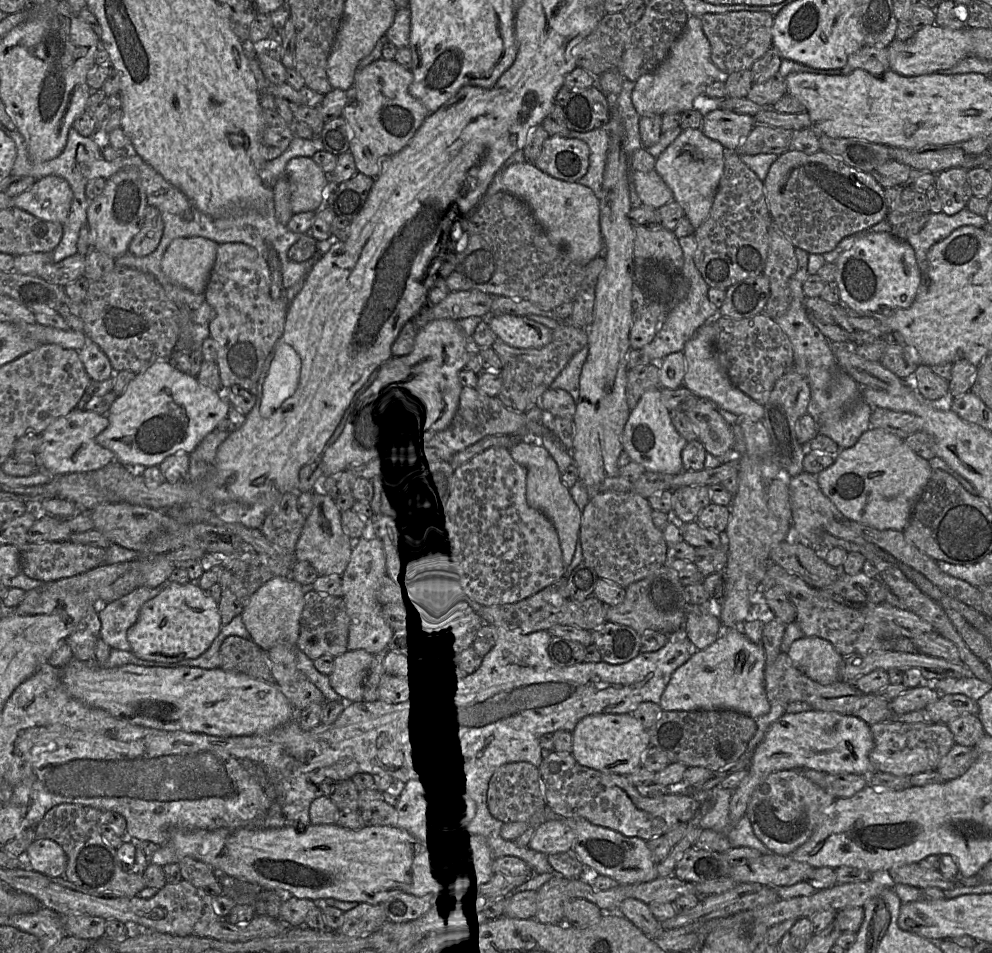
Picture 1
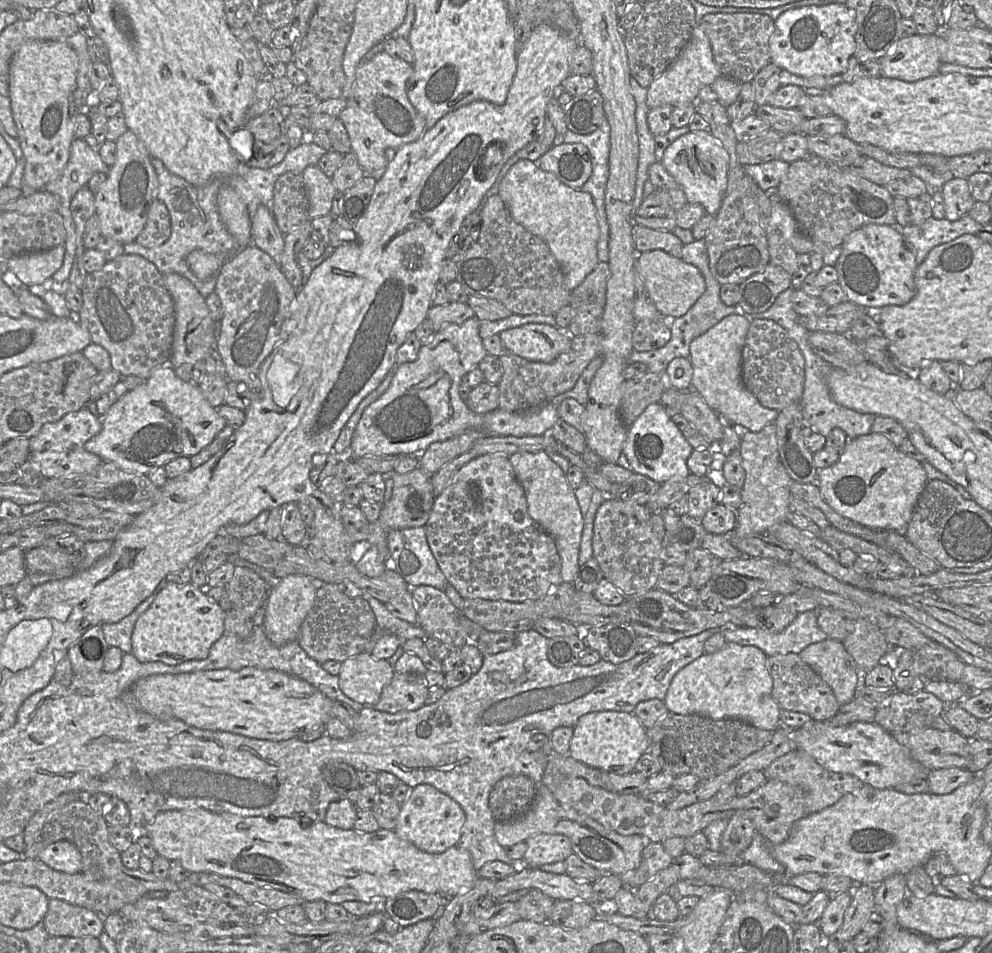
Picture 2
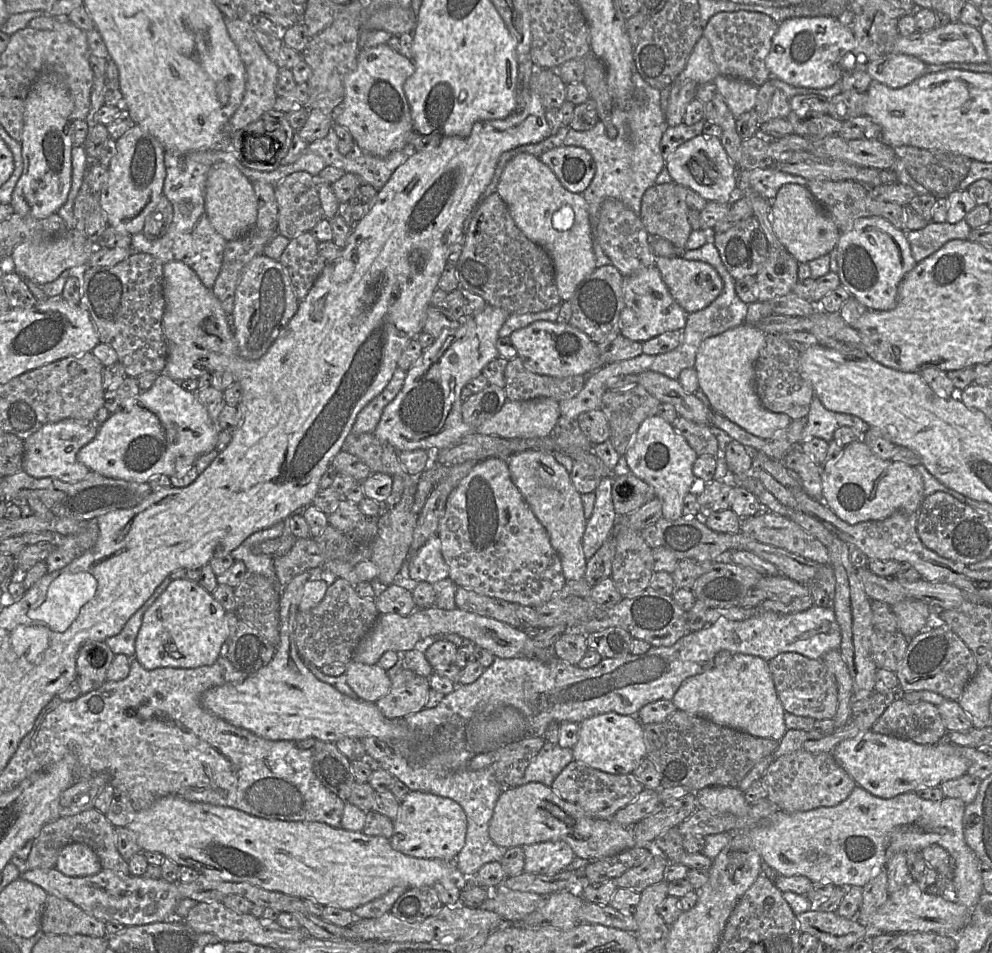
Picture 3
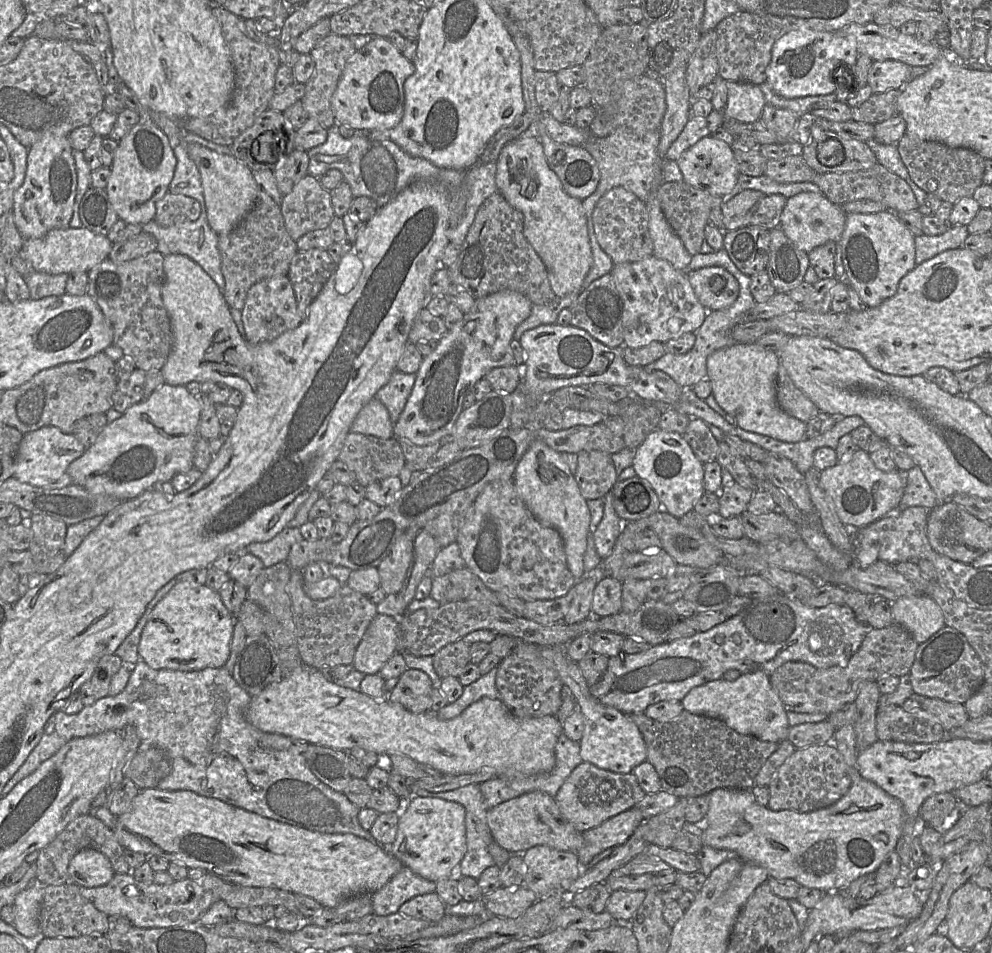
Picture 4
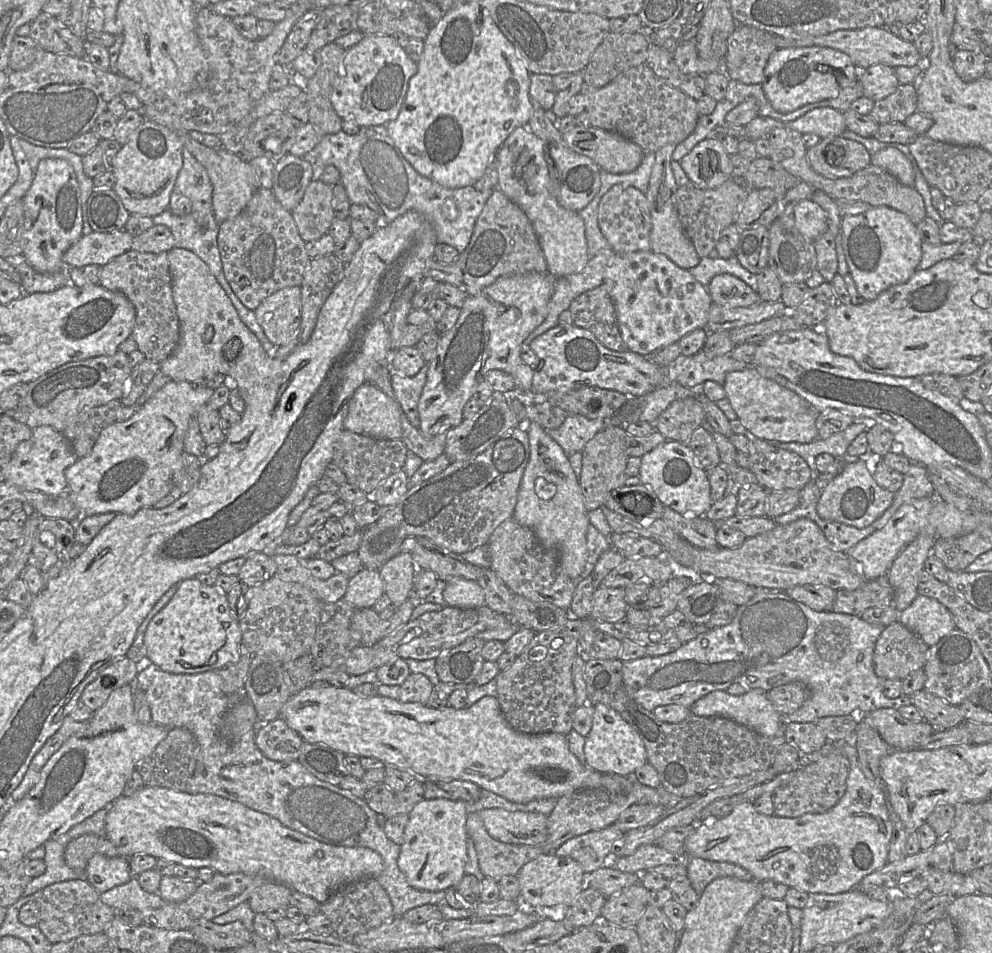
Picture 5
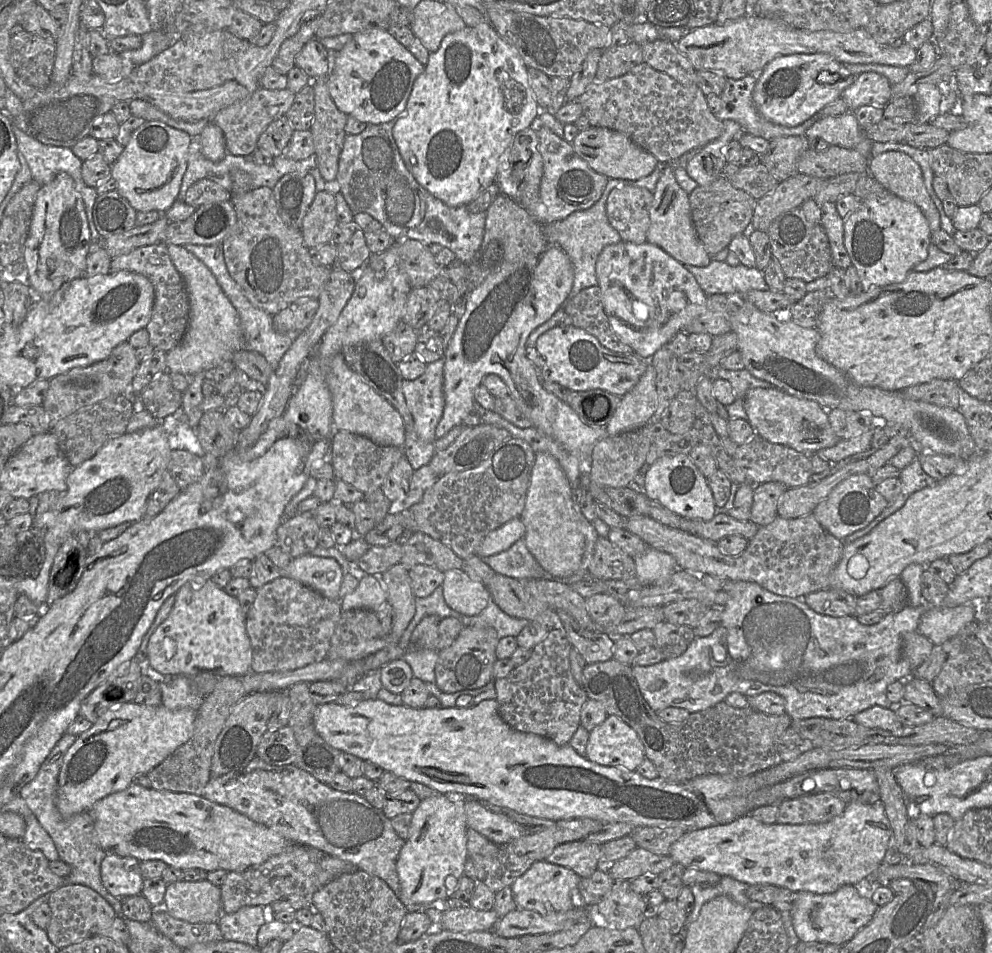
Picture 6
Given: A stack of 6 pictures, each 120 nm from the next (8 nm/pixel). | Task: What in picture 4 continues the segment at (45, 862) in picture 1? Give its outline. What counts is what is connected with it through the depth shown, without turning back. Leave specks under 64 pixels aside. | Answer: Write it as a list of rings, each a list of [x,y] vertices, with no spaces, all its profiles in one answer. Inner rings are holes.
[[[93,848],[79,851],[71,859],[68,872],[71,882],[87,888],[104,886],[115,875],[109,859]]]

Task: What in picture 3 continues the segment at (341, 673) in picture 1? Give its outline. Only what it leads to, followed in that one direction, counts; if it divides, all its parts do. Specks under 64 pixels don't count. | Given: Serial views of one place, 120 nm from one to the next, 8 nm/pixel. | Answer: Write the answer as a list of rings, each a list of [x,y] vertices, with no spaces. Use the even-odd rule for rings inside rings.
[[[352,660],[346,665],[345,675],[359,699],[370,703],[385,697],[392,684],[387,671],[378,664],[366,665]]]

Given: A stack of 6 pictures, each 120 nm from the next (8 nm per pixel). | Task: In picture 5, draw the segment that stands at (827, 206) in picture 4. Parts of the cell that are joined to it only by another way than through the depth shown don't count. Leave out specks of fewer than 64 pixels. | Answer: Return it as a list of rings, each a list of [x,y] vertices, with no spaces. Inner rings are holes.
[[[813,200],[799,201],[793,209],[795,225],[801,235],[815,241],[827,229],[827,215]]]

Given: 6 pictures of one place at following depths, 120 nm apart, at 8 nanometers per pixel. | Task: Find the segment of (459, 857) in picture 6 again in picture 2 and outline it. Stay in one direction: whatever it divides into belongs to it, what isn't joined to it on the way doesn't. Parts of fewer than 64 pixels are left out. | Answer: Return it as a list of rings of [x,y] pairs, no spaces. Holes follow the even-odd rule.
[[[419,784],[410,790],[407,800],[401,805],[395,833],[418,849],[439,854],[456,846],[461,838],[466,814],[450,796],[429,784]]]

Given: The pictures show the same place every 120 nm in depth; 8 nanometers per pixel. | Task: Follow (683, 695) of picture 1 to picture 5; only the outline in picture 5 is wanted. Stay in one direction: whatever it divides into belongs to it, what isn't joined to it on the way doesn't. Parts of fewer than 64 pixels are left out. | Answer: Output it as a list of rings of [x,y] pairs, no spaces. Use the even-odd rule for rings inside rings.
[[[759,688],[747,690],[742,695],[732,695],[726,690],[714,690],[696,700],[690,706],[690,712],[702,716],[722,716],[730,718],[753,731],[771,737],[783,726],[783,716],[777,712],[767,697],[767,691]]]

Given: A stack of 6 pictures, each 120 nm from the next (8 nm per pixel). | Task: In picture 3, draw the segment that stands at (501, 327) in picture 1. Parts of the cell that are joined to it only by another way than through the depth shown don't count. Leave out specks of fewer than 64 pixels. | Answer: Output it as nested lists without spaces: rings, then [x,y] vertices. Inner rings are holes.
[[[540,320],[514,331],[509,338],[525,368],[539,375],[556,378],[590,376],[605,366],[602,365],[597,343],[570,324]]]

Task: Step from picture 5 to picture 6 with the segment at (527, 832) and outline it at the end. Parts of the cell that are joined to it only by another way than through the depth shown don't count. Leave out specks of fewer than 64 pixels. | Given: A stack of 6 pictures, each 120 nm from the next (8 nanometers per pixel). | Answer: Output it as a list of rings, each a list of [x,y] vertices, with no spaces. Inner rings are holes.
[[[465,798],[467,827],[497,844],[509,843],[525,835],[525,830],[504,815],[494,813],[477,799]]]

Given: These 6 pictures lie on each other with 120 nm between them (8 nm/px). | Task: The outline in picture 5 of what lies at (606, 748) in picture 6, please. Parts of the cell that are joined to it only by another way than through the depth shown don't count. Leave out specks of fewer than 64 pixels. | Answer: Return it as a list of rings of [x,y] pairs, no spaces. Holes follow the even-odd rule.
[[[604,704],[594,705],[592,727],[585,739],[585,765],[594,771],[628,775],[647,763],[646,748],[639,734],[617,711]]]

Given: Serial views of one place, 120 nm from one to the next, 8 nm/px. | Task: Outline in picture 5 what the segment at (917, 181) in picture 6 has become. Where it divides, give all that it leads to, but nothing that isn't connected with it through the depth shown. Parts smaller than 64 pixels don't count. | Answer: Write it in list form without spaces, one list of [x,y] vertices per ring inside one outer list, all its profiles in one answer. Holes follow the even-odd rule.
[[[896,148],[882,149],[871,155],[871,164],[885,169],[901,184],[908,187],[915,186],[913,166],[900,150]]]

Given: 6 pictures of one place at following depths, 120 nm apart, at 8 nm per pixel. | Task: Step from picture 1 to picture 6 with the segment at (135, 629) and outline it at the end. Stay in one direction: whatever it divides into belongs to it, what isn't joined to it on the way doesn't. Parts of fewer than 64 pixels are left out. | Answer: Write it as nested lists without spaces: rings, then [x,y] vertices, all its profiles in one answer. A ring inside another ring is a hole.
[[[211,579],[203,584],[185,584],[175,597],[169,616],[149,639],[147,653],[151,667],[165,676],[248,674],[252,646],[246,631],[246,614],[237,598],[227,594]]]

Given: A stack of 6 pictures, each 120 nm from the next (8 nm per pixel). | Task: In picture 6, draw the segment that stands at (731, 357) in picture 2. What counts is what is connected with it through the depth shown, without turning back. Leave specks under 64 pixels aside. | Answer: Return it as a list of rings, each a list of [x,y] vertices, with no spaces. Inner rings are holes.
[[[772,386],[749,390],[743,398],[743,402],[747,413],[747,421],[751,424],[756,434],[771,443],[782,444],[803,454],[813,455],[818,450],[832,447],[841,440],[831,428],[828,419],[828,410],[813,400],[793,396]]]

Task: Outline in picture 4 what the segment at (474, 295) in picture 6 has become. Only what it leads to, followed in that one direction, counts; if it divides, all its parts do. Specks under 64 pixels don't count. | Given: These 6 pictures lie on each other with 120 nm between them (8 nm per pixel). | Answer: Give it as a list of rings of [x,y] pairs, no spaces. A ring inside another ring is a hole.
[[[503,290],[476,299],[471,310],[447,331],[438,341],[437,347],[424,358],[405,407],[394,424],[394,437],[419,446],[449,438],[463,411],[463,401],[473,386],[494,368],[517,365],[510,343],[517,327],[530,316],[532,307],[528,298],[512,290]]]

